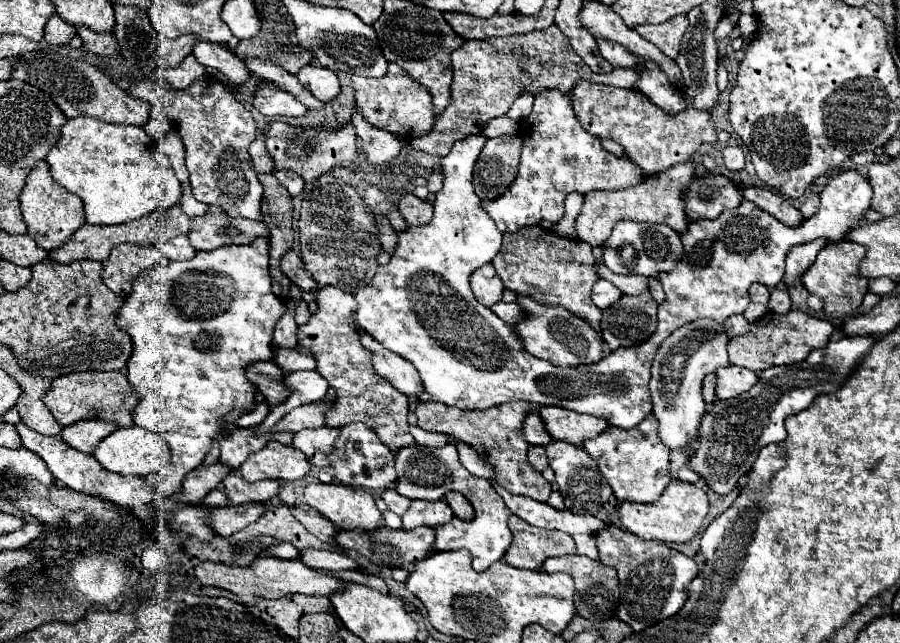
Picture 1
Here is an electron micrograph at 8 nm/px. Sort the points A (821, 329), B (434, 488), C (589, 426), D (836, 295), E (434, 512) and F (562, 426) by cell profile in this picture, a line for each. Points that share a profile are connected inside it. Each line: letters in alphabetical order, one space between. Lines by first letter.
A
B
C F
D
E

